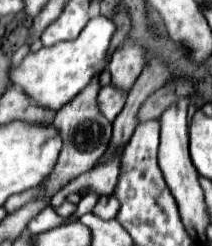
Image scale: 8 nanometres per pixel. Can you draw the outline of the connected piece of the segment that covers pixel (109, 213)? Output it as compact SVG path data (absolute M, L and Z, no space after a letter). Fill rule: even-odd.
M103 195L95 205L93 213L101 219L113 219L117 215L117 209L119 209L119 201L113 195Z

